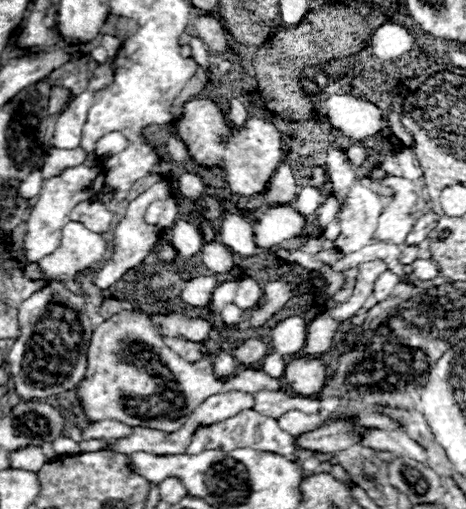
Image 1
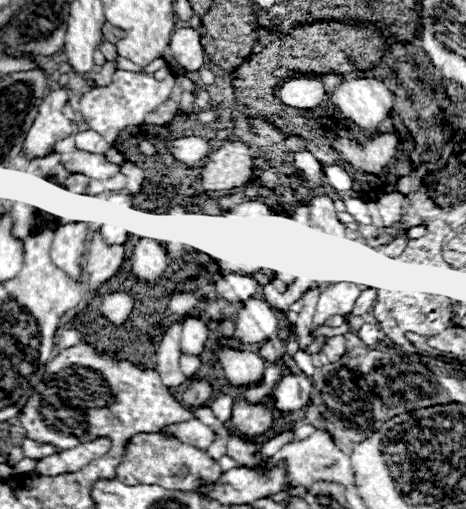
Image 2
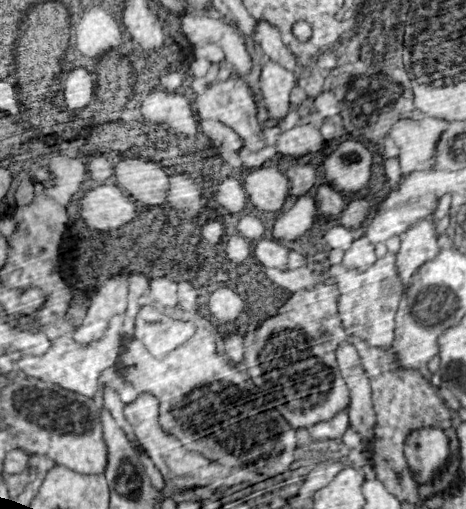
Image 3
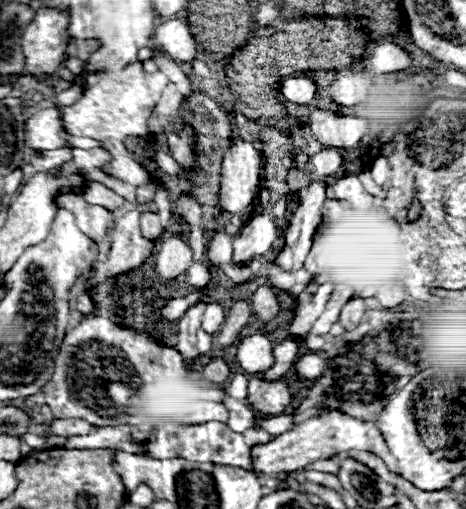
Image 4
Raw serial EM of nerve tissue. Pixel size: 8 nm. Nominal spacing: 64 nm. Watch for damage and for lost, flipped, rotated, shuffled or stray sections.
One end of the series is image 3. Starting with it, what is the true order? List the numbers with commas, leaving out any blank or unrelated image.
3, 2, 4, 1

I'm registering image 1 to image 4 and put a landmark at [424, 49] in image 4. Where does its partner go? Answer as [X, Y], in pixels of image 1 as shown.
[422, 32]

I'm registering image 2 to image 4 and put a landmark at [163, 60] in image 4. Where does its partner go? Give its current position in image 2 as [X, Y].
[175, 65]

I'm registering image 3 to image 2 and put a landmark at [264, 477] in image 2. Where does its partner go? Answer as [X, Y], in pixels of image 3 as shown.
[423, 204]

